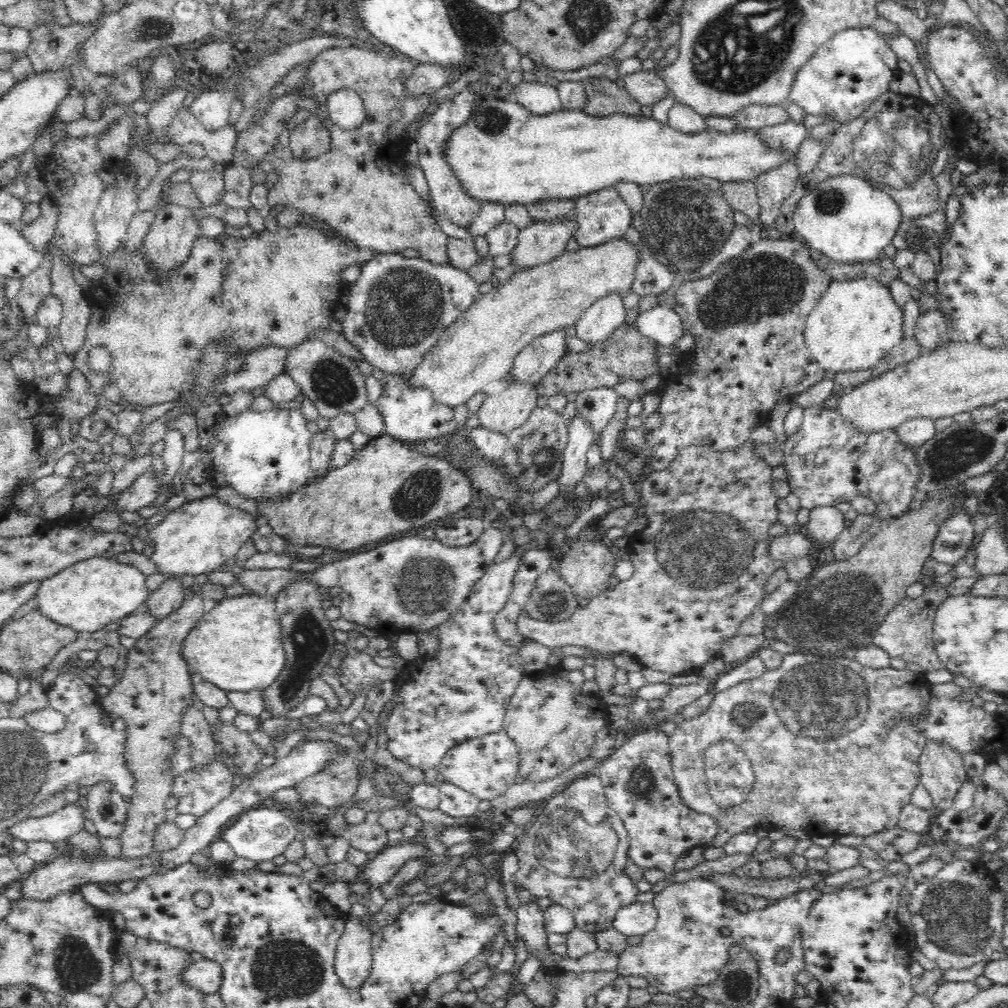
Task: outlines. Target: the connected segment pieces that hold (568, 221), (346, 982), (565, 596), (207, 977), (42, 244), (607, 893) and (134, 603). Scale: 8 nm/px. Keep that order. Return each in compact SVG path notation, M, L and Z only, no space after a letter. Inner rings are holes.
M576 209L557 219L538 219L519 230L518 242L512 254L512 263L524 269L538 263L554 260L564 254L568 242L580 232Z
M360 918L345 920L345 931L335 950L334 970L344 990L360 990L370 978L372 932L359 924Z
M550 569L538 578L525 613L532 620L558 624L568 620L580 608L579 599L574 597L568 584L558 572Z
M216 959L195 960L184 972L184 977L208 994L218 993L224 984L224 963Z
M46 196L39 203L41 216L29 224L19 227L21 233L36 245L39 249L45 251L48 242L53 240L53 236L57 227L58 213L57 206Z
M591 772L590 774L576 778L576 780L572 781L568 786L565 786L560 792L547 798L543 802L543 808L541 812L538 813L538 816L527 826L522 824L517 825L513 835L515 838L519 838L513 846L513 851L518 859L518 870L512 874L512 888L514 888L514 892L526 890L526 892L530 892L534 899L550 898L550 900L554 902L554 905L568 907L568 909L572 911L572 914L574 914L576 927L596 933L606 930L613 925L618 910L623 906L630 906L630 904L638 900L638 894L641 892L638 890L638 886L636 886L637 881L626 874L625 871L630 859L628 854L628 850L630 850L630 837L628 836L627 828L624 826L622 820L620 820L620 817L618 817L618 814L614 813L614 810L608 805L604 785L596 772Z
M95 557L86 561L76 562L56 574L44 578L40 589L35 596L38 602L38 613L49 618L52 622L68 626L78 632L96 632L112 621L118 621L140 610L149 598L146 589L146 577L136 568L122 565L114 559Z

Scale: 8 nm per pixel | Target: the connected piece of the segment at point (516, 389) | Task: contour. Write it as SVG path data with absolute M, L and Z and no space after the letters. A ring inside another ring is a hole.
M511 381L501 393L486 396L478 412L480 426L507 436L530 418L536 400L535 385Z

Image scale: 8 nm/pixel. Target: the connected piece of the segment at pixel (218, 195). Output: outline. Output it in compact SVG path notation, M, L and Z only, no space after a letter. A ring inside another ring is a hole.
M213 167L209 170L193 170L190 172L189 182L204 207L224 203L225 183L220 170Z

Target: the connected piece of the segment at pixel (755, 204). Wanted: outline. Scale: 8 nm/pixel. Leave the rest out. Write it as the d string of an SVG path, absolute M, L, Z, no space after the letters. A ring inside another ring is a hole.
M734 180L721 183L722 198L731 206L731 209L749 216L753 224L761 225L761 206L754 180Z

